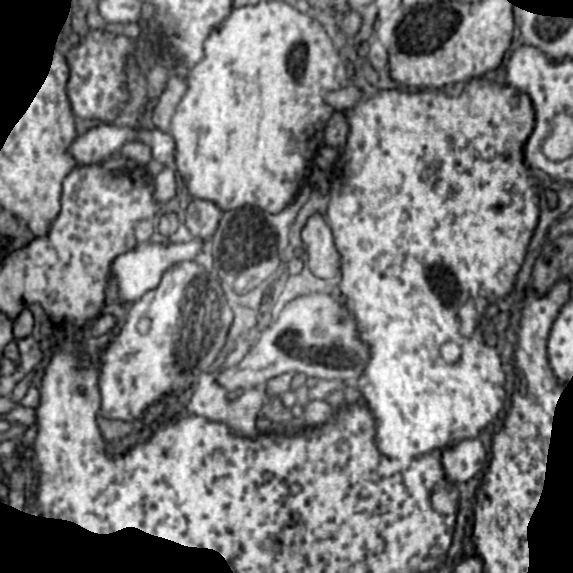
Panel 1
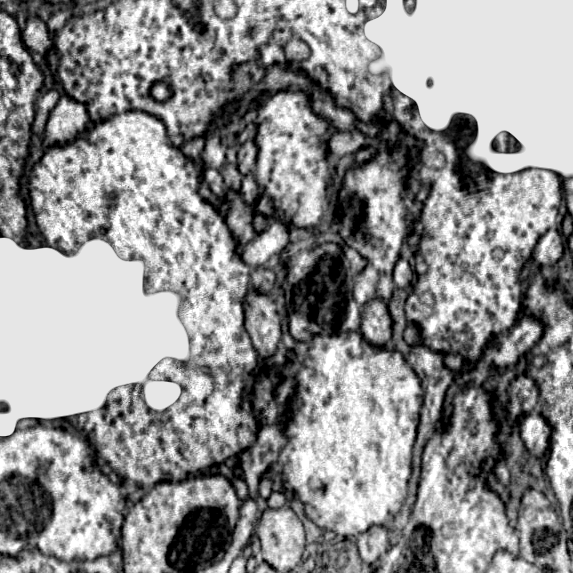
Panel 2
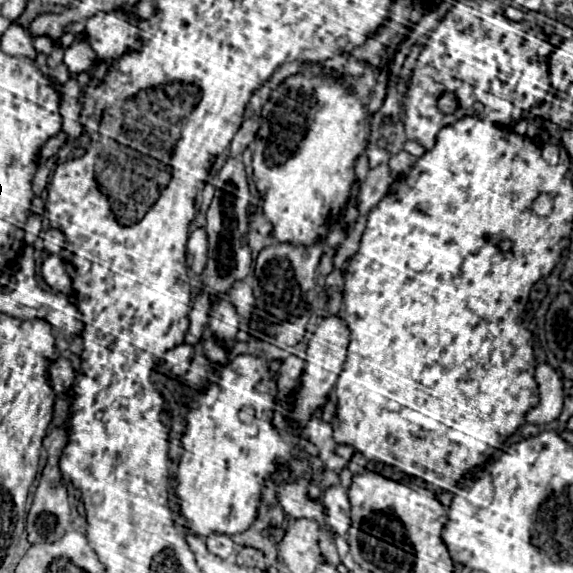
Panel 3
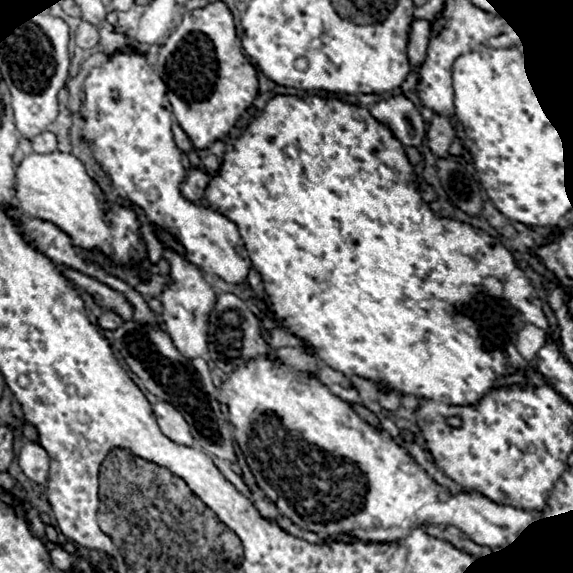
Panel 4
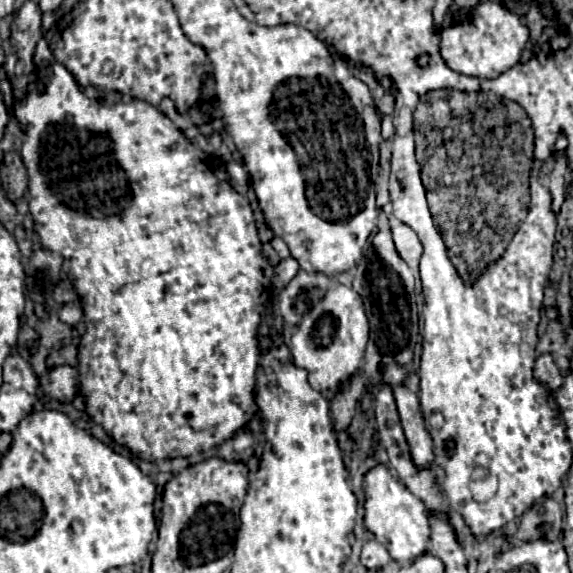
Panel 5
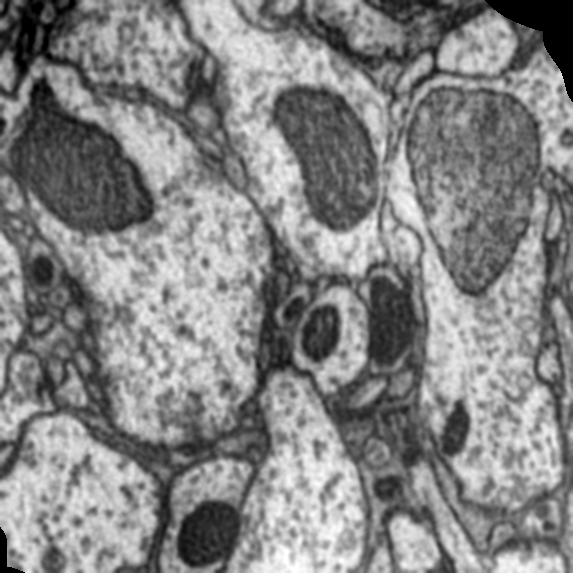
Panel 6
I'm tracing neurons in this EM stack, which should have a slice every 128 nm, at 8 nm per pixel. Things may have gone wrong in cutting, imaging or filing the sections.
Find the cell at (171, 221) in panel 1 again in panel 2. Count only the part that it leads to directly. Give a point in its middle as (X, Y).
(403, 275)

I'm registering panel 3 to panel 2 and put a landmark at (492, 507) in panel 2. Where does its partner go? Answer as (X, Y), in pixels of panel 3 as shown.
(96, 497)

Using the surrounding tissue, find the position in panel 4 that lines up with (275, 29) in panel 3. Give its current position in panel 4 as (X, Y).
(345, 569)

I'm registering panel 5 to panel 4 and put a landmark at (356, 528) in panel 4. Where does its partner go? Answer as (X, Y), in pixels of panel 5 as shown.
(307, 60)

